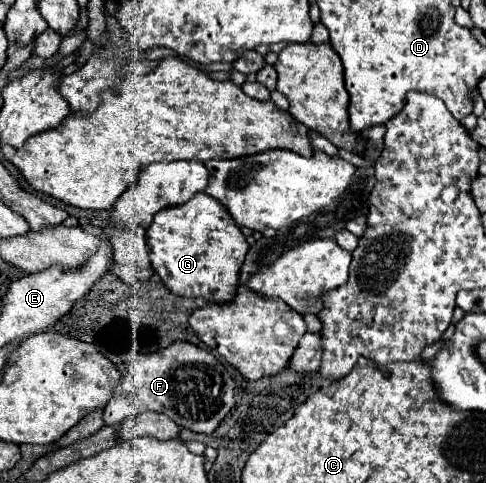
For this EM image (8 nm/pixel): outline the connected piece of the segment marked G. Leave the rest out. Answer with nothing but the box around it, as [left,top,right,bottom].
[147,194,249,302]

